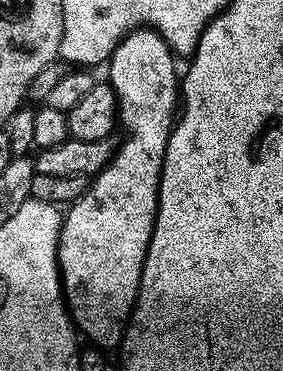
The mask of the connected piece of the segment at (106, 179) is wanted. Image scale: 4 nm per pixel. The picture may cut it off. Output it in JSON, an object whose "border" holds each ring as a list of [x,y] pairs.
{"border":[[[145,27],[133,29],[114,48],[114,54],[110,56],[108,62],[108,68],[110,68],[108,83],[114,88],[114,93],[118,97],[118,119],[121,128],[126,128],[127,137],[124,139],[121,138],[114,157],[92,178],[89,184],[87,184],[86,193],[65,210],[62,218],[62,230],[60,231],[60,239],[58,240],[58,271],[62,274],[62,287],[66,299],[66,308],[70,310],[70,320],[74,322],[77,332],[83,338],[86,336],[88,339],[86,341],[91,346],[97,346],[103,351],[110,351],[113,345],[114,348],[121,346],[122,336],[126,334],[126,323],[130,320],[130,315],[133,313],[138,300],[138,288],[142,282],[144,259],[148,251],[148,243],[152,239],[152,231],[154,230],[156,215],[158,214],[158,188],[160,187],[160,179],[162,178],[162,164],[164,163],[166,148],[168,147],[170,131],[176,124],[176,110],[180,105],[180,73],[179,70],[178,73],[174,70],[174,61],[176,62],[176,54],[170,50],[168,43],[158,34],[158,30],[156,29]]]}

